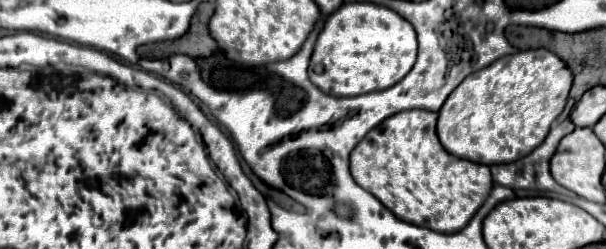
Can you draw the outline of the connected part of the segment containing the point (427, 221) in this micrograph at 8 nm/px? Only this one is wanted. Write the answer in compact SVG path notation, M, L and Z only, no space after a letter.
M410 109L374 127L350 153L354 181L402 221L438 233L456 233L492 191L490 167L448 153L436 135L438 113Z

